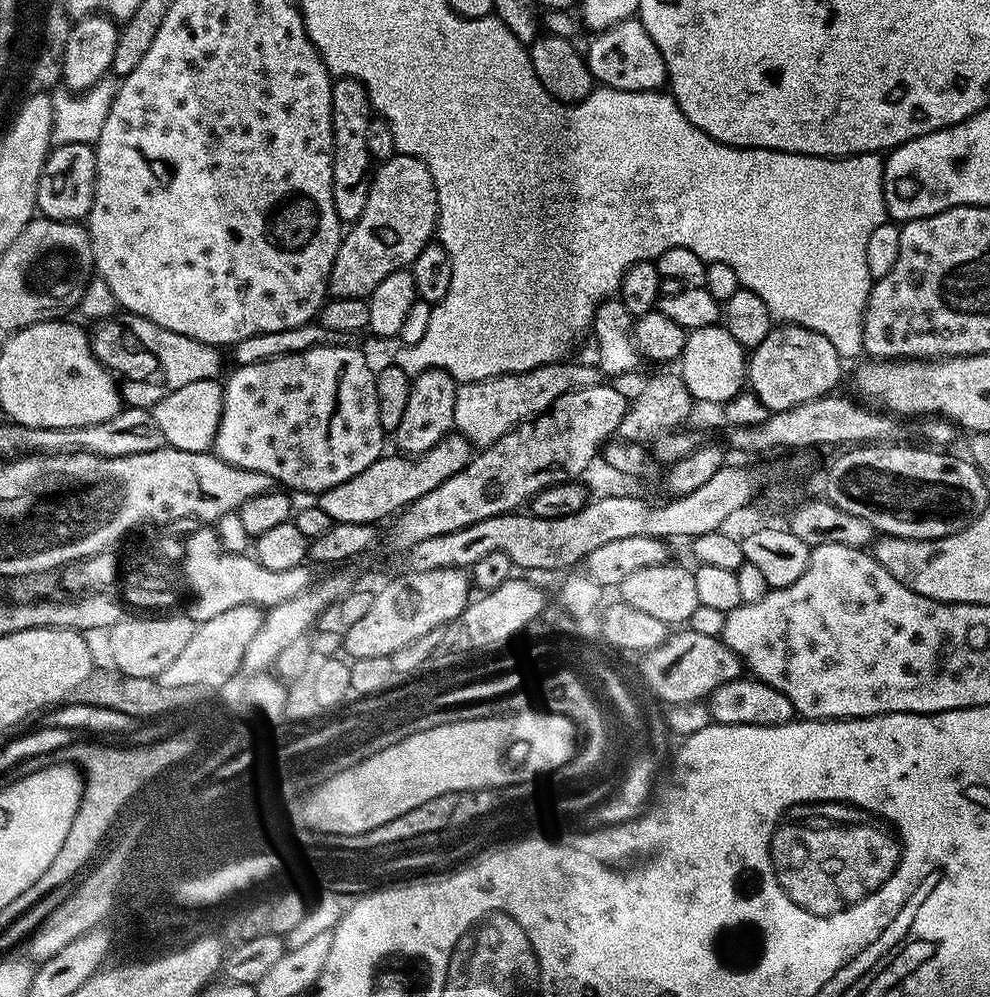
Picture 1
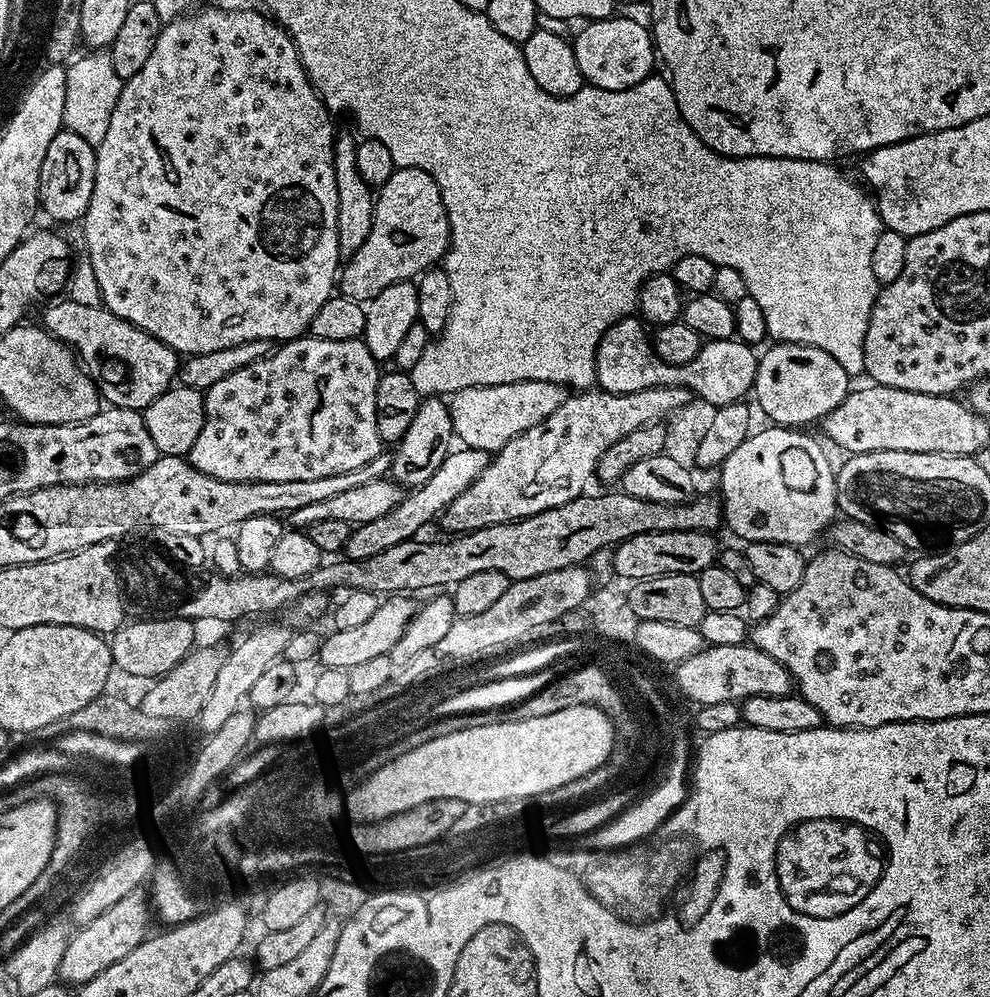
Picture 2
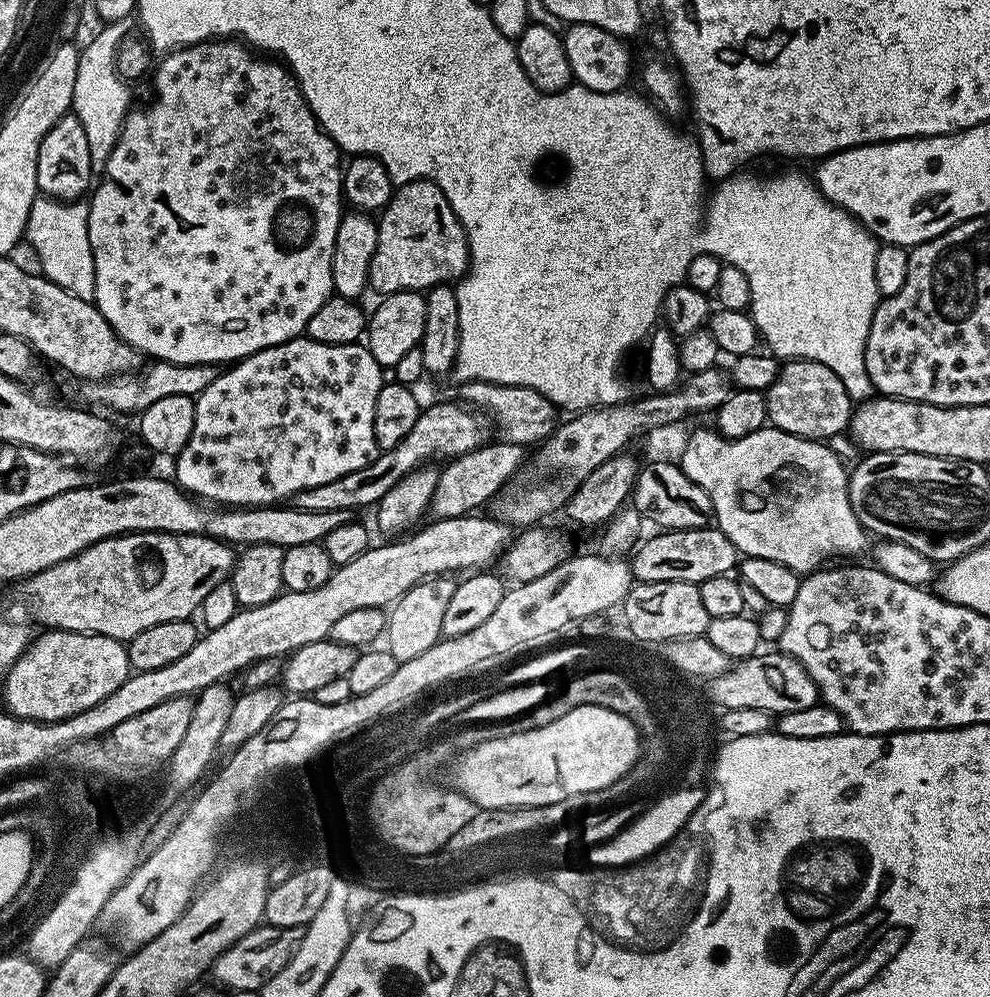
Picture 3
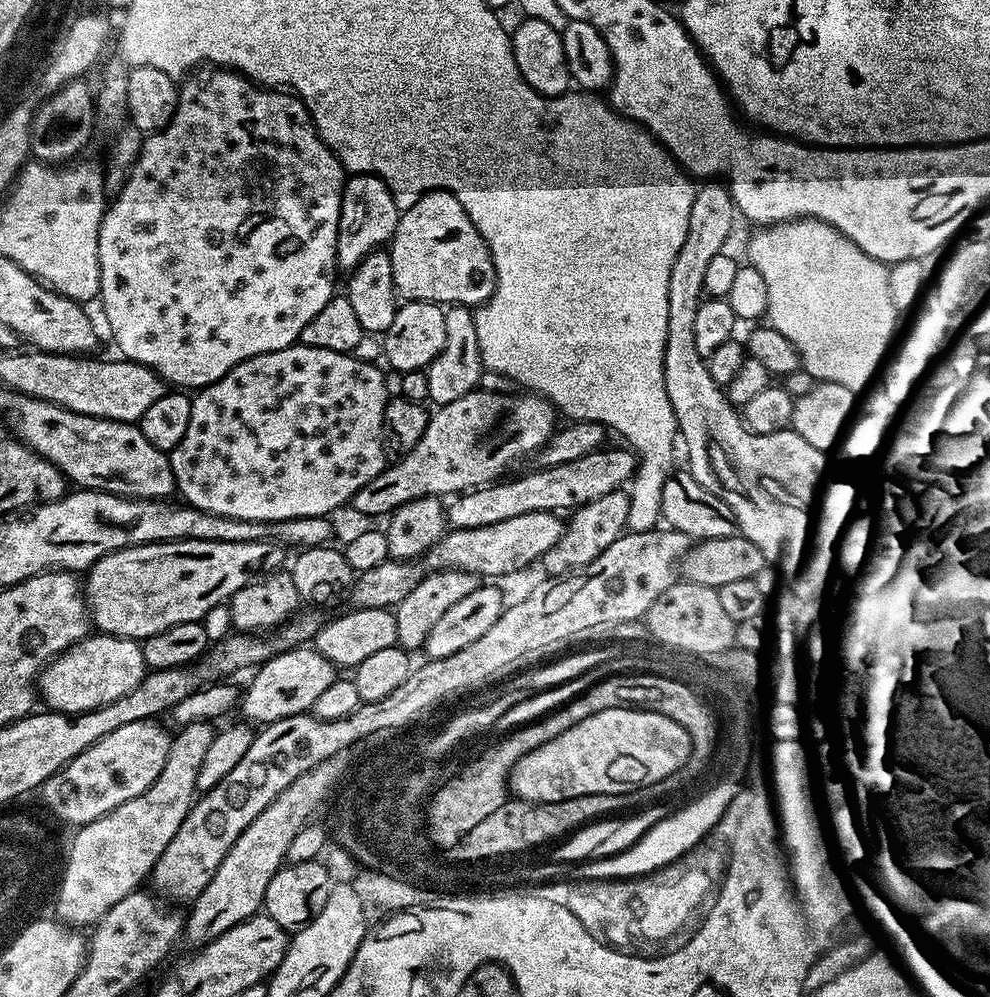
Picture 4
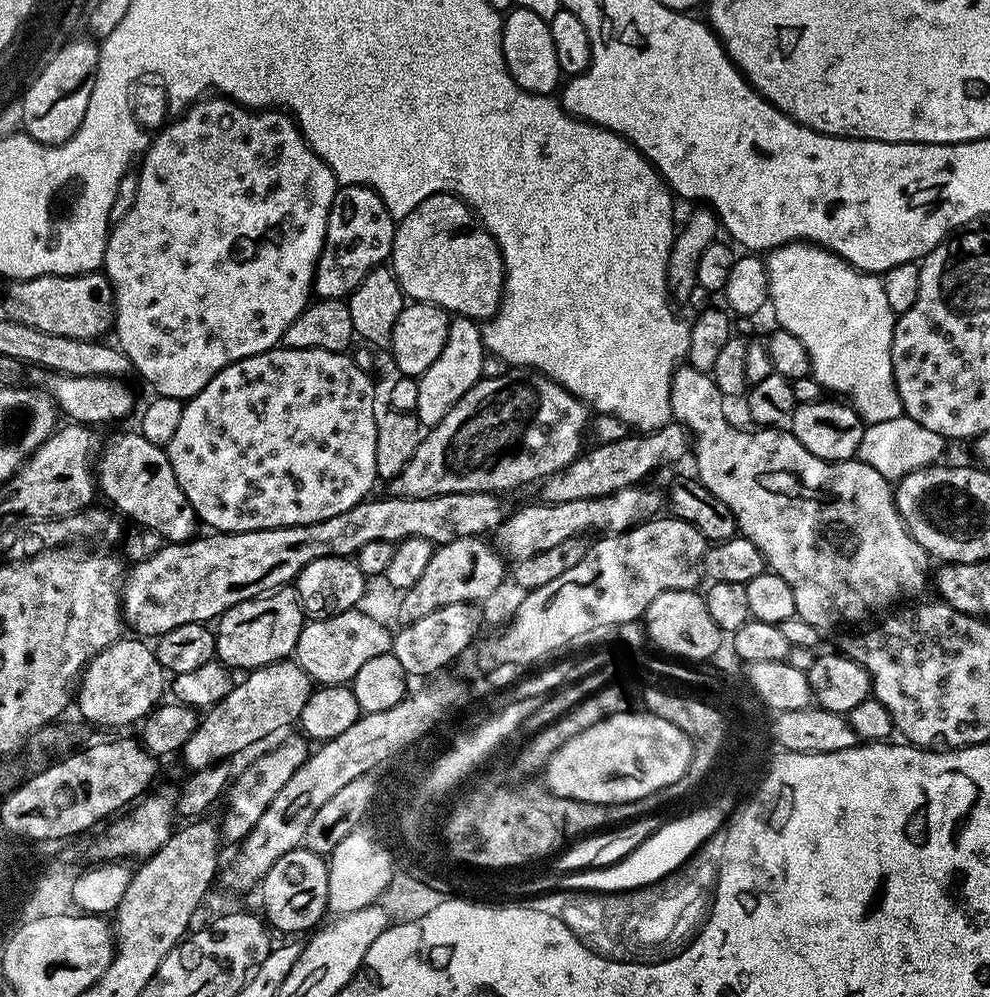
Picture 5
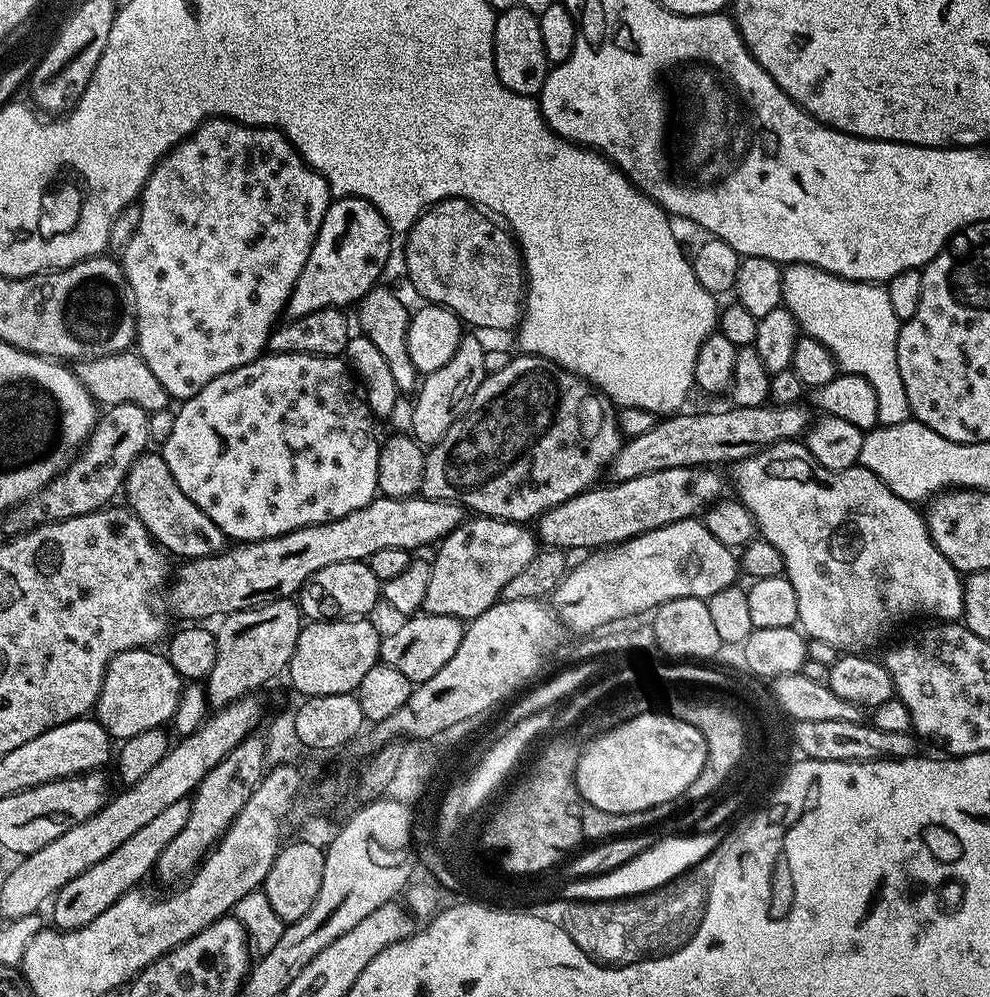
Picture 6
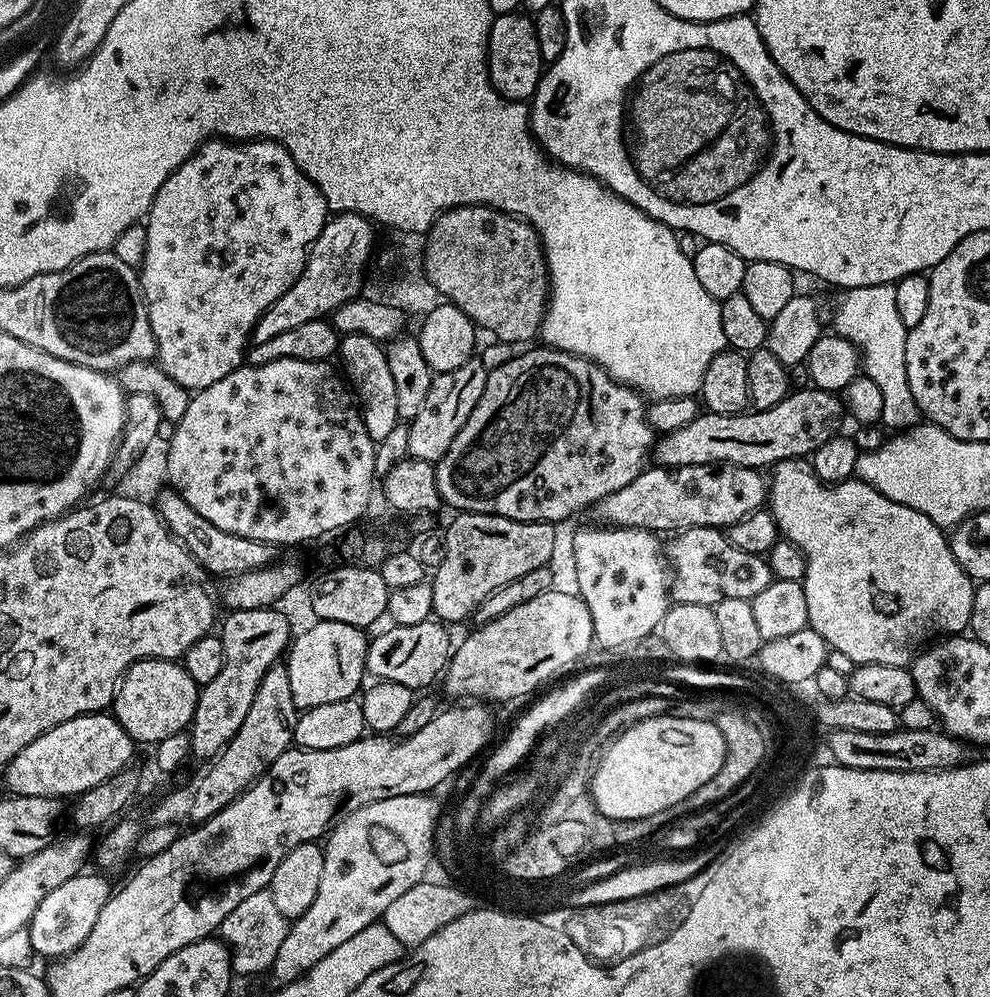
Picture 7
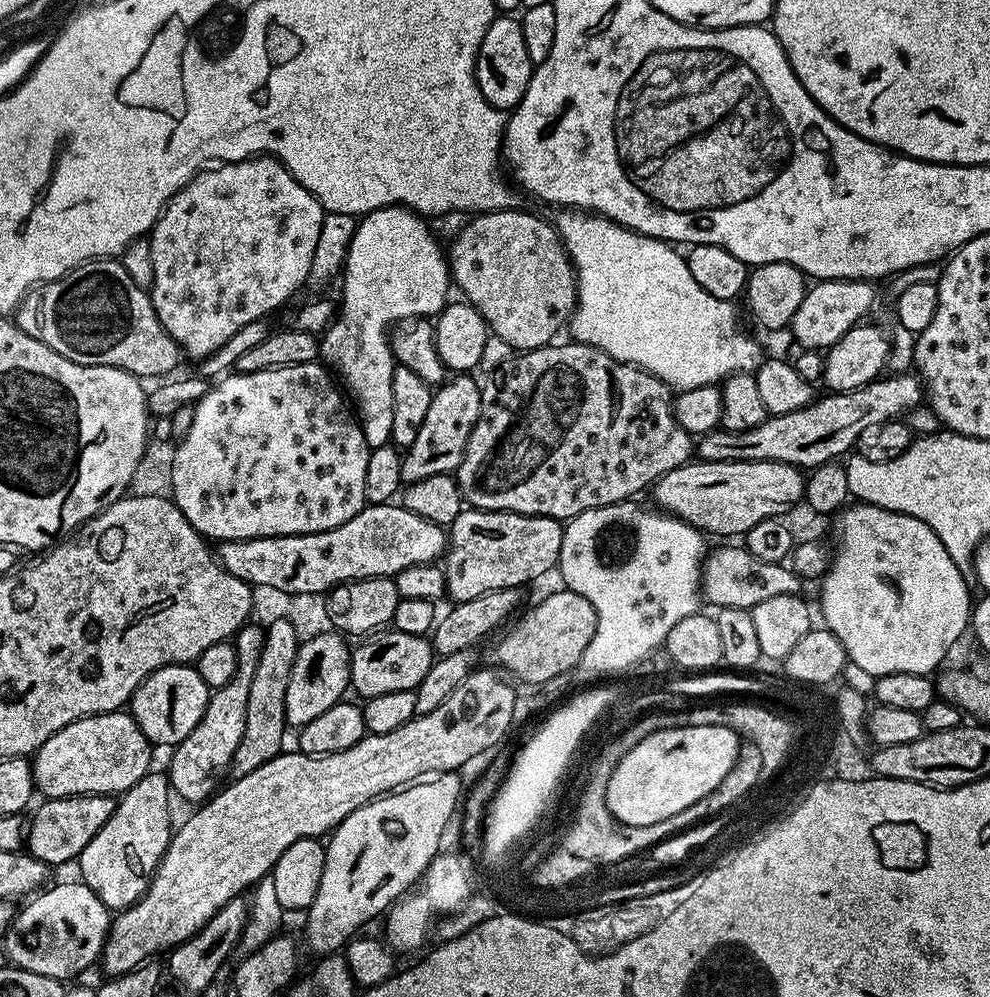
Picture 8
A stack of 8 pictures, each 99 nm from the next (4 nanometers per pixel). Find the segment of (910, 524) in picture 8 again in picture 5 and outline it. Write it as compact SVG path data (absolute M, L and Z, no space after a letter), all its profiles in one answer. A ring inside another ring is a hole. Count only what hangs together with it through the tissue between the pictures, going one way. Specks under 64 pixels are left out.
M681 366L672 375L672 385L670 386L672 420L677 424L684 425L688 430L691 440L690 452L693 457L696 455L697 473L695 472L695 475L700 483L706 486L706 490L710 490L710 494L714 494L714 498L722 498L722 502L726 502L726 506L730 506L730 510L734 510L739 535L754 542L754 546L758 546L758 550L762 550L765 565L776 575L782 577L794 590L794 606L797 617L821 630L836 628L839 624L856 624L859 620L866 619L871 612L881 611L880 613L883 613L901 602L911 601L916 598L911 598L911 596L918 595L927 584L929 587L930 568L928 572L928 563L930 563L930 557L928 552L922 546L918 546L918 542L914 542L914 538L909 534L904 520L896 509L893 485L882 474L878 474L878 470L874 470L874 466L866 466L858 458L850 460L818 458L814 454L810 454L810 450L806 450L806 446L802 446L802 442L798 442L798 438L793 436L791 431L781 430L779 427L761 427L759 430L752 430L756 432L743 432L742 429L728 424L727 418L724 417L724 404L726 404L726 398L718 390L718 386L713 382L709 373Z

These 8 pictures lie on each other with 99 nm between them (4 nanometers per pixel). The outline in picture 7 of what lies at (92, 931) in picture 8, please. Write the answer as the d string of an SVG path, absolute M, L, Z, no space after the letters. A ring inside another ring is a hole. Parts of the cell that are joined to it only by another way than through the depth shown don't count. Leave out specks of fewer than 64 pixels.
M81 874L70 878L70 882L62 882L58 890L46 894L42 898L42 906L34 910L34 918L28 924L28 933L33 953L37 957L59 958L69 956L86 938L90 938L90 930L94 930L94 922L98 922L98 914L102 914L102 906L106 906L112 895L113 885L108 885L100 876Z

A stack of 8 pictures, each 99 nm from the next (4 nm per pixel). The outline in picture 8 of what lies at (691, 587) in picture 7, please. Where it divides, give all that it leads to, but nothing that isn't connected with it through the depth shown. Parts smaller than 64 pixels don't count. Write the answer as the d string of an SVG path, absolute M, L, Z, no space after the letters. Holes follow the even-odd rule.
M743 546L737 548L716 548L704 557L704 566L700 573L700 587L705 601L721 608L751 609L766 598L795 596L801 591L802 581L787 563L764 562L754 558Z

